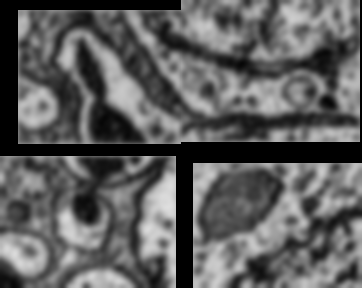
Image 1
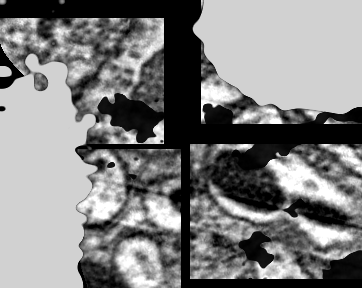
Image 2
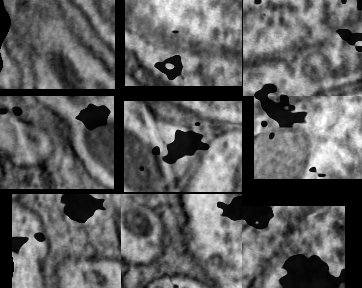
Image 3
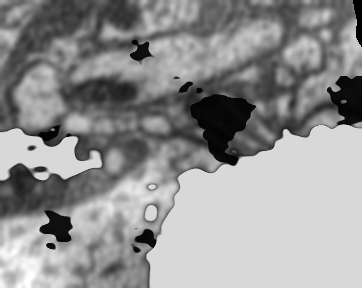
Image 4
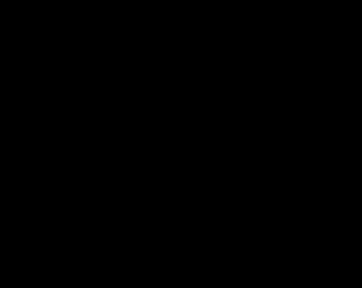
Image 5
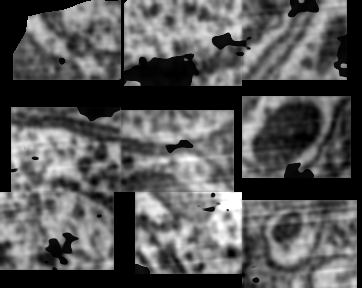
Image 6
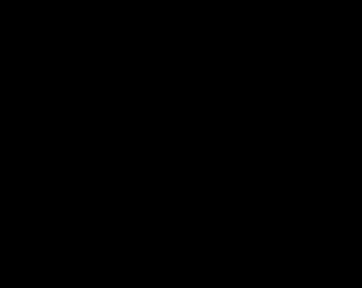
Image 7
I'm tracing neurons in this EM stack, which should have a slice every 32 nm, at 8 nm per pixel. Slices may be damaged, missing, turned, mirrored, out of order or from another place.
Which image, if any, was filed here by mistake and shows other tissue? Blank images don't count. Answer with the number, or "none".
4

